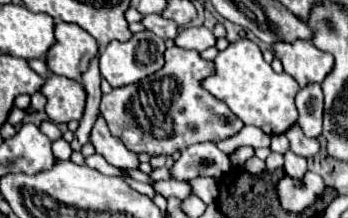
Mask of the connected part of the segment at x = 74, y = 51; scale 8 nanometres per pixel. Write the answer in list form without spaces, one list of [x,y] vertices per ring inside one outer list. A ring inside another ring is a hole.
[[[59,23],[55,25],[55,49],[47,53],[45,61],[51,73],[79,81],[89,69],[91,59],[99,53],[97,41],[79,25]]]

